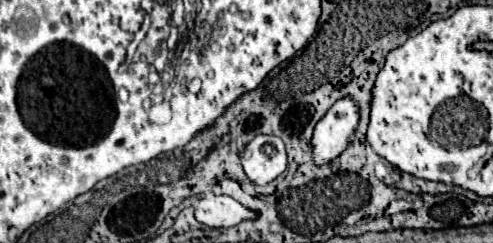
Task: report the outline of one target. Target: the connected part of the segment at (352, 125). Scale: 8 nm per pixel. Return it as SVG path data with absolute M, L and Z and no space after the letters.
M352 98L338 100L332 110L316 124L312 136L314 162L326 164L346 150L348 138L358 126L358 110Z

